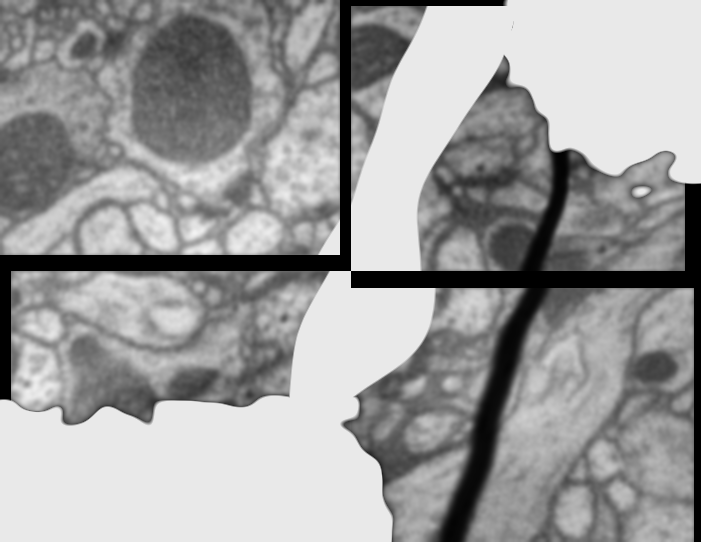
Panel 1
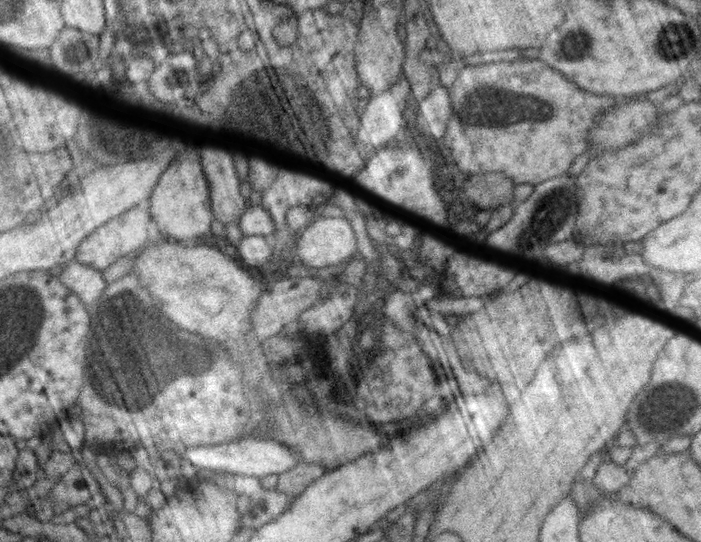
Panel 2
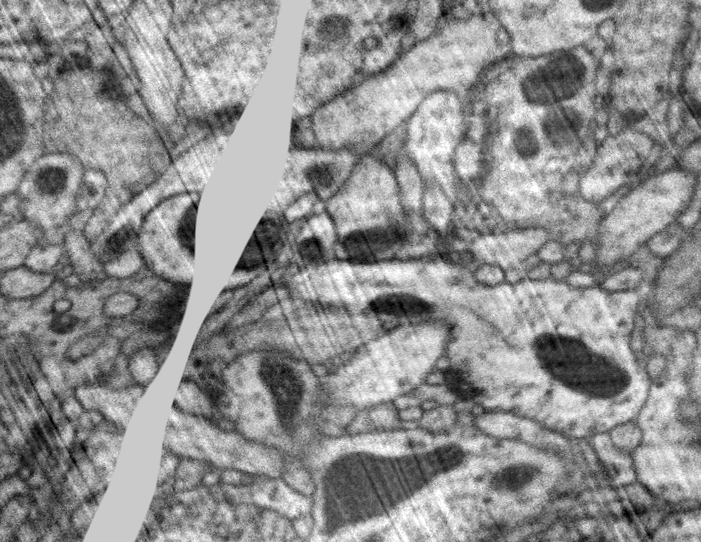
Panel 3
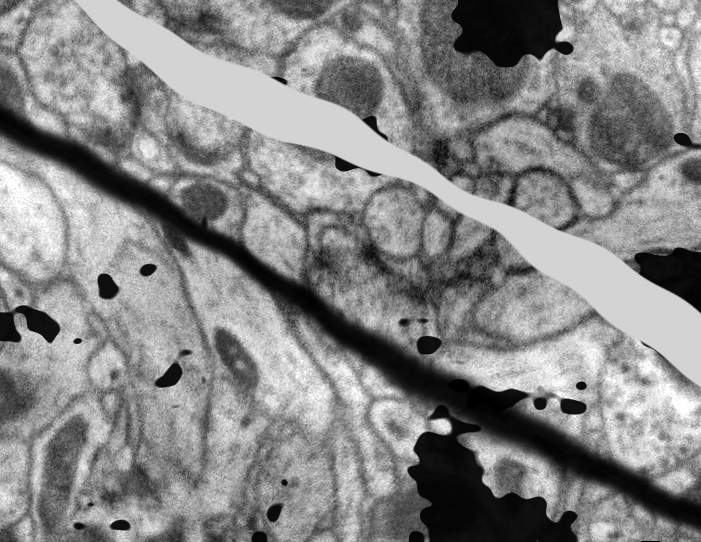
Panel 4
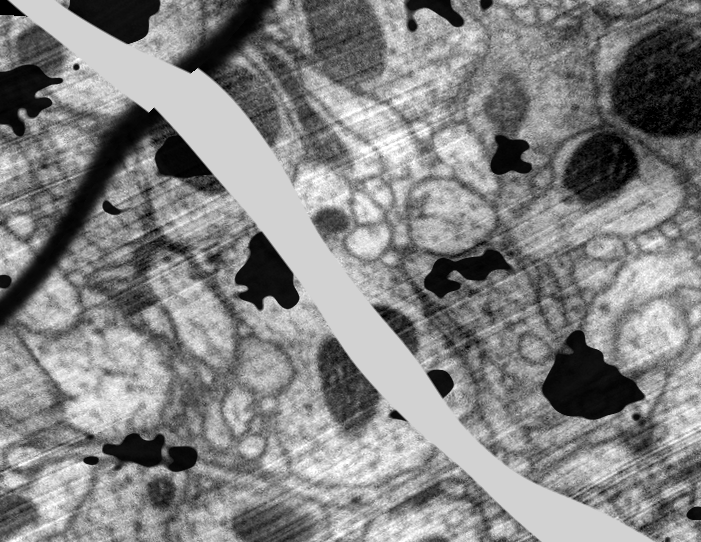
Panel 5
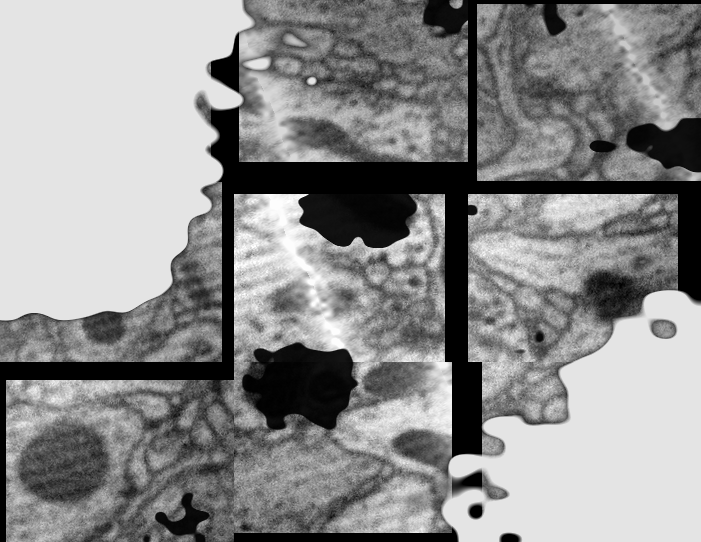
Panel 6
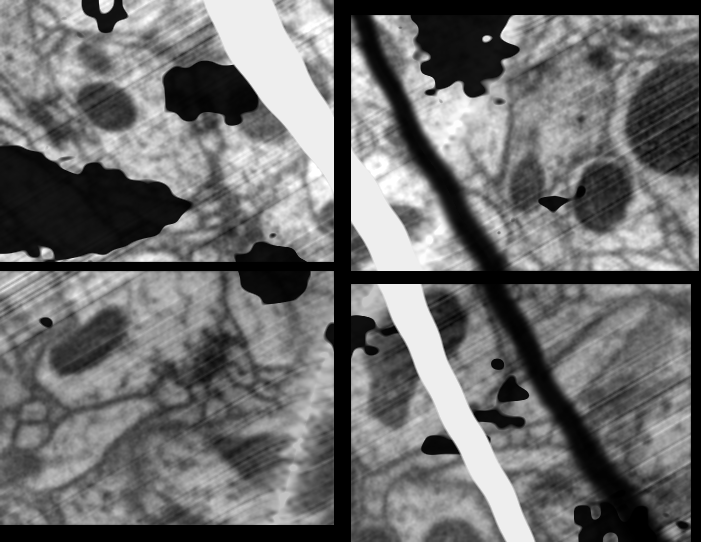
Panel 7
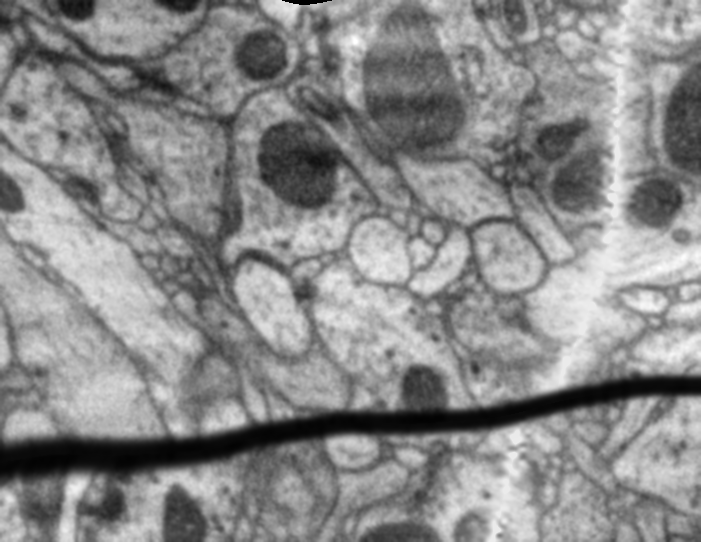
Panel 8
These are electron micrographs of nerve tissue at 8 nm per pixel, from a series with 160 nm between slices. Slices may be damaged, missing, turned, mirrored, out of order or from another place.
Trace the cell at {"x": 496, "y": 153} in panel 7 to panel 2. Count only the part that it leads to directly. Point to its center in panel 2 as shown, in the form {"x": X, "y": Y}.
{"x": 107, "y": 244}

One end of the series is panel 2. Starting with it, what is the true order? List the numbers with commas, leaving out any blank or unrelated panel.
2, 1, 4, 8, 5, 7, 3, 6

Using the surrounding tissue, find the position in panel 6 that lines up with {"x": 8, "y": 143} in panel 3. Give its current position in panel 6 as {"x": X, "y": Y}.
{"x": 98, "y": 487}

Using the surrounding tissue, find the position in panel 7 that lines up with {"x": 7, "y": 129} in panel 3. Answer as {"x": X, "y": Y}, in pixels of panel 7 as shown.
{"x": 648, "y": 128}

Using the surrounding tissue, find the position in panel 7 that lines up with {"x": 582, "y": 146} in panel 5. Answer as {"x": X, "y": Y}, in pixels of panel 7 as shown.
{"x": 593, "y": 172}

